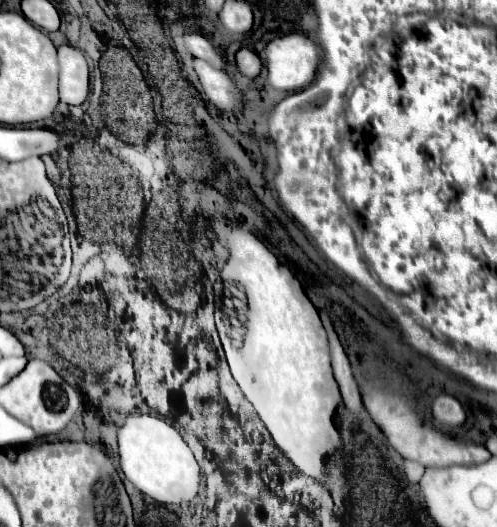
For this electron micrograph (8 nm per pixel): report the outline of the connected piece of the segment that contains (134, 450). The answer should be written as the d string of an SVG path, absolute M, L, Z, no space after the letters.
M133 414L127 416L123 426L117 430L117 442L121 470L137 490L163 504L181 504L197 496L199 466L175 426L159 416Z

